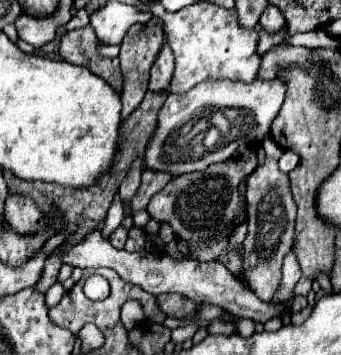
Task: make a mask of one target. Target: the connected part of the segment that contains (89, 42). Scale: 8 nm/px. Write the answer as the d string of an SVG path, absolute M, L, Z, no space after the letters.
M90 25L68 31L62 35L62 41L60 41L60 57L66 59L68 63L88 67L92 73L104 77L106 83L110 83L116 91L120 91L122 77L120 77L120 69L118 69L118 57L114 57L114 59L102 57L96 51L98 43L100 41L96 39L94 29L90 29Z

